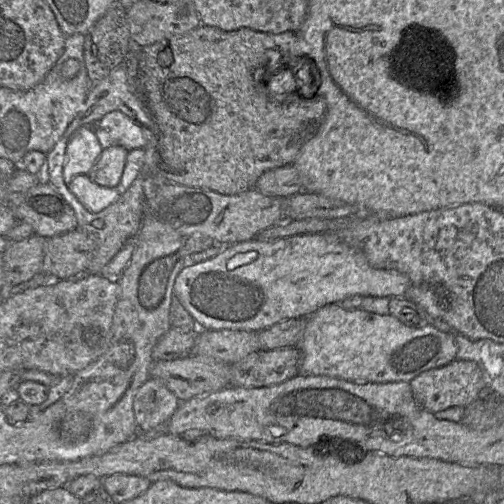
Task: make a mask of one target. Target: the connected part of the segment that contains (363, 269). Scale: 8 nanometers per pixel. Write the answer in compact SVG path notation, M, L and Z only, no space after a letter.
M303 234L278 240L250 239L227 245L217 256L185 266L177 275L173 295L201 330L260 332L289 319L307 318L318 309L353 296L404 297L409 278L399 271L372 268L364 254L329 235Z

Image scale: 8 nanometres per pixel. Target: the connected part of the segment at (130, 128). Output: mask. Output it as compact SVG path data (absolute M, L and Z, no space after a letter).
M120 111L104 115L98 122L95 134L103 149L121 146L131 151L143 149L146 145L140 126Z

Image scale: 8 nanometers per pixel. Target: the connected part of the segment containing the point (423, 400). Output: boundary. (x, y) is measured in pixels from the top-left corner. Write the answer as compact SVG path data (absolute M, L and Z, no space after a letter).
M454 359L447 365L424 371L409 381L415 401L425 410L436 413L450 407L466 407L484 388L481 369L474 361Z

